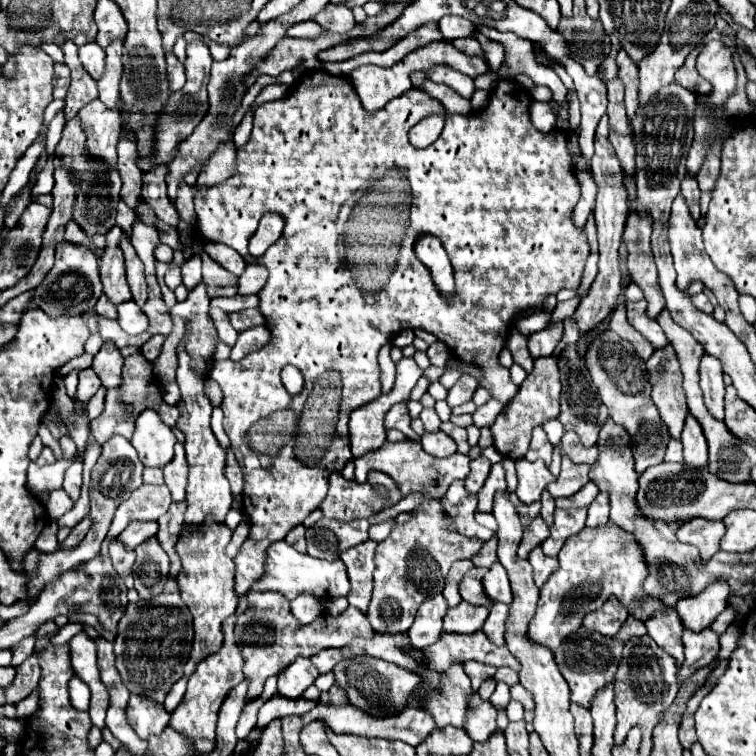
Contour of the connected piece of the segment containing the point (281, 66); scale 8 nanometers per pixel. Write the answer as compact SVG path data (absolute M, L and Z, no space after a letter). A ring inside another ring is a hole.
M283 37L273 49L273 53L259 65L257 73L251 73L245 77L245 85L249 87L257 75L281 75L285 69L295 69L295 67L305 67L305 69L317 69L317 53L321 47L315 41L309 39L293 39L293 37Z

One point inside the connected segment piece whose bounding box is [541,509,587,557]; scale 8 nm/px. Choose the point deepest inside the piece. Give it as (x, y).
(567, 523)

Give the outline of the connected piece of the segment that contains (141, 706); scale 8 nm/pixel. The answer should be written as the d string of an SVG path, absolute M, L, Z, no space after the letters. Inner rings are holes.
M131 695L127 703L127 721L141 739L159 735L169 723L169 713L155 701Z

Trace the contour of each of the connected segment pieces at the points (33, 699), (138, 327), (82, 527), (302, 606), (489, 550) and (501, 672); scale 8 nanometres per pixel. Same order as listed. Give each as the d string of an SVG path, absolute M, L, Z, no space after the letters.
M37 689L29 695L29 697L25 697L19 705L17 705L17 717L21 717L21 719L29 719L33 713L37 713L39 711L39 693Z
M127 301L127 303L121 303L117 305L117 311L119 311L119 325L123 327L125 333L129 335L141 335L147 331L147 317L145 313L139 309L139 305L135 301Z
M85 517L79 525L75 525L75 527L71 529L71 533L69 533L67 541L63 541L63 543L59 545L59 549L69 549L69 547L77 545L79 541L83 541L83 537L85 537L85 535L87 535L87 531L89 531L89 527L91 527L91 519L89 519L89 517Z
M301 595L301 597L295 597L291 601L291 613L301 623L313 623L323 613L323 605L309 595Z
M493 539L483 545L483 549L479 551L479 555L473 557L473 564L476 567L491 567L493 561L497 561L497 553L495 553L495 557L493 557L493 551L497 551L497 539L495 539L495 547L493 547Z
M501 667L501 669L497 669L497 673L495 673L493 679L495 679L497 683L503 681L503 683L507 683L507 685L515 685L515 683L517 683L517 675L515 675L515 671L509 669L509 667Z

